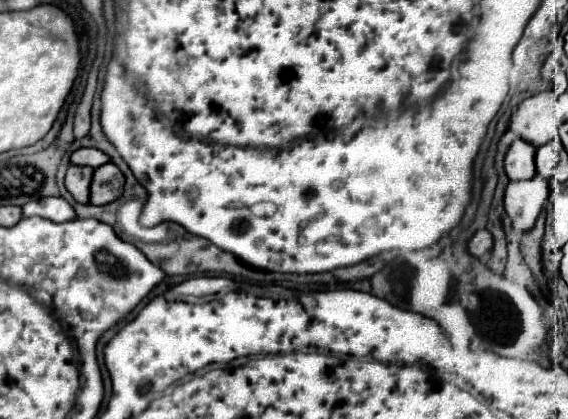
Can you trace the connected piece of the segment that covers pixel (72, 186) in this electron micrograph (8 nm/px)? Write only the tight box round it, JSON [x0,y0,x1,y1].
[65,165,93,203]

